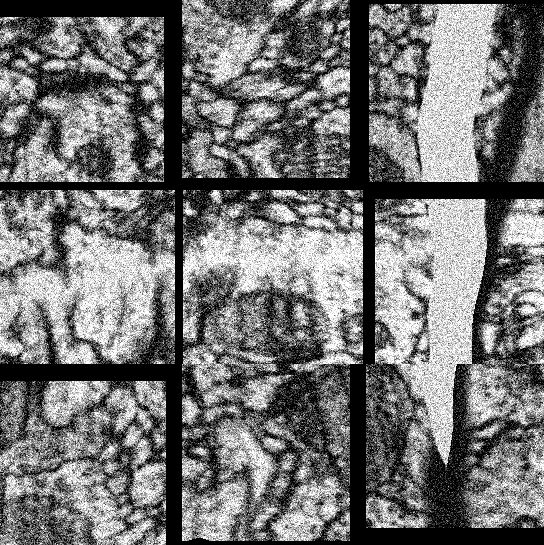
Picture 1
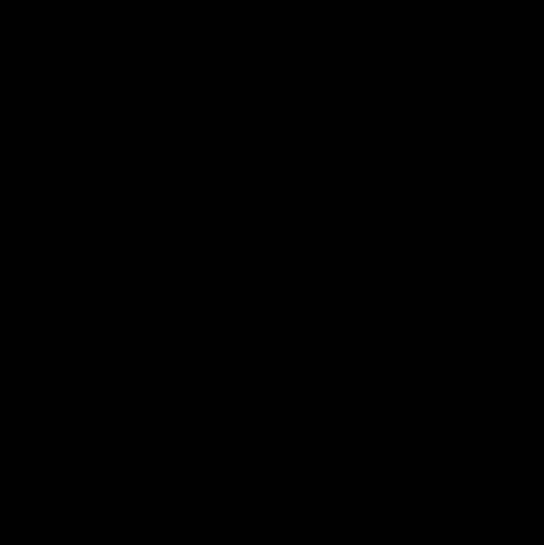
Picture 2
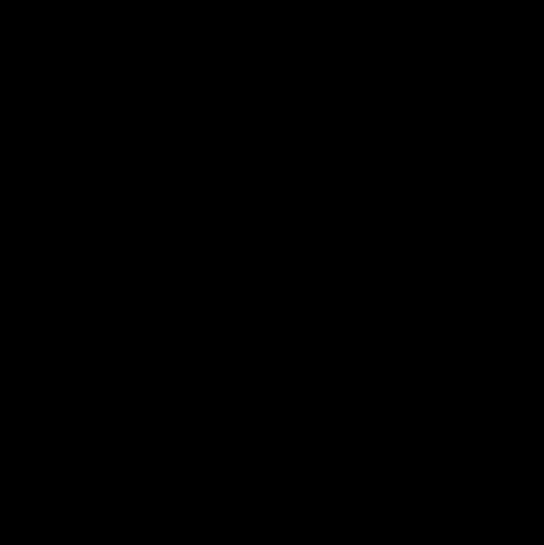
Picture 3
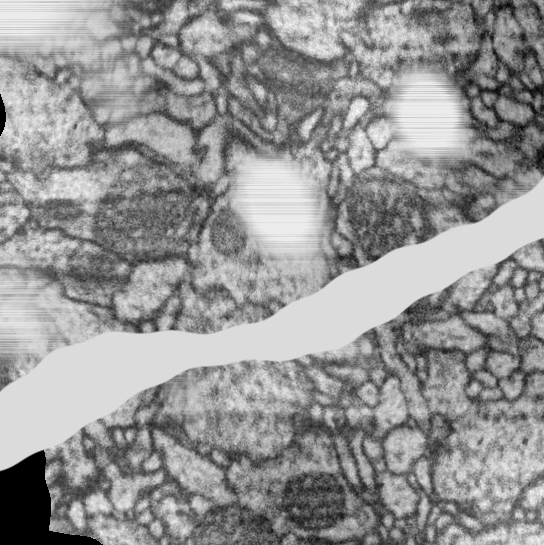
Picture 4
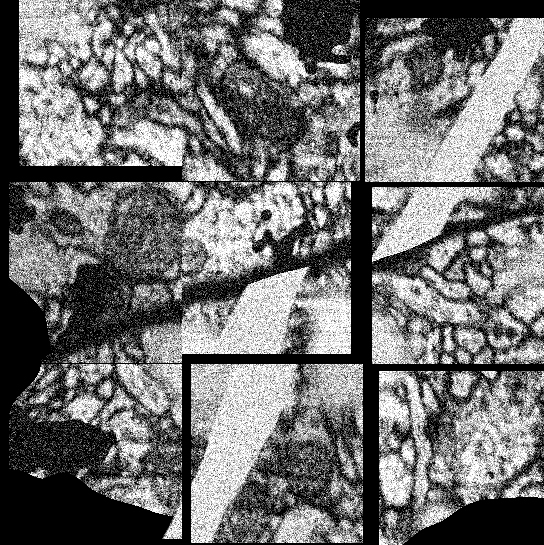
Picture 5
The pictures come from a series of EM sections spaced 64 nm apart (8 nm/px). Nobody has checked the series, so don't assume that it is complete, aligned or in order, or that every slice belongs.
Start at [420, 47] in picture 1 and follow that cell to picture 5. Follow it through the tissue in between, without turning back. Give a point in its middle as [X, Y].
[535, 296]

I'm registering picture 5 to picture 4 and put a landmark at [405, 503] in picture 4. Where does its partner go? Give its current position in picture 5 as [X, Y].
[396, 490]

